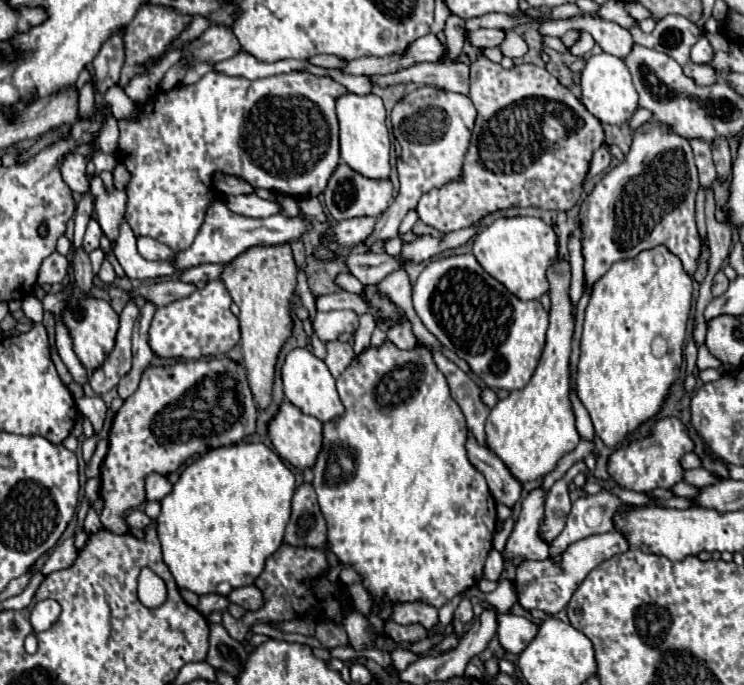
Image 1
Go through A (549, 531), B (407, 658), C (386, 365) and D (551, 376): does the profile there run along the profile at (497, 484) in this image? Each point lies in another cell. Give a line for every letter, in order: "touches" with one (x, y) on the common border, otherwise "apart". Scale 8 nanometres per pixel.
A: apart
B: apart
C: touches (479, 470)
D: touches (504, 463)

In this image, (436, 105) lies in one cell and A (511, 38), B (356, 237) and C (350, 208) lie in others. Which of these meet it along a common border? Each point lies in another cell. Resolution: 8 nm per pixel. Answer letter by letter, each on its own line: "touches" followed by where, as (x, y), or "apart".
A: apart
B: touches (373, 228)
C: touches (385, 208)

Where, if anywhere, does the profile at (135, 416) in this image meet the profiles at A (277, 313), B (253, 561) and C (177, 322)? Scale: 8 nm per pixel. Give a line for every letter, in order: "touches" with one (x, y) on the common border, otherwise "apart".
A: touches (249, 386)
B: touches (218, 447)
C: touches (200, 357)

